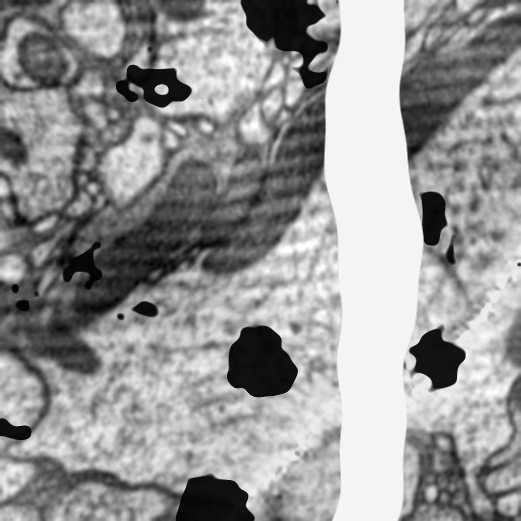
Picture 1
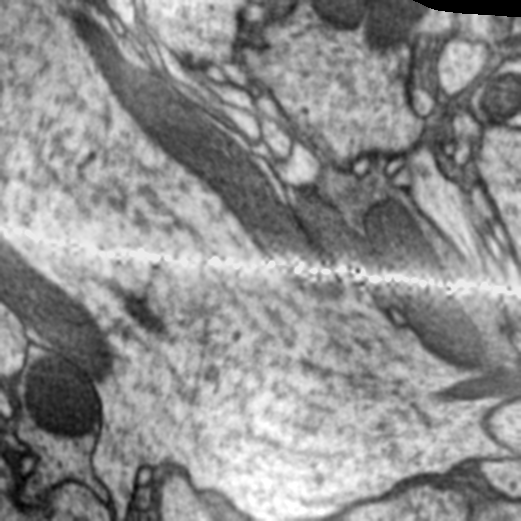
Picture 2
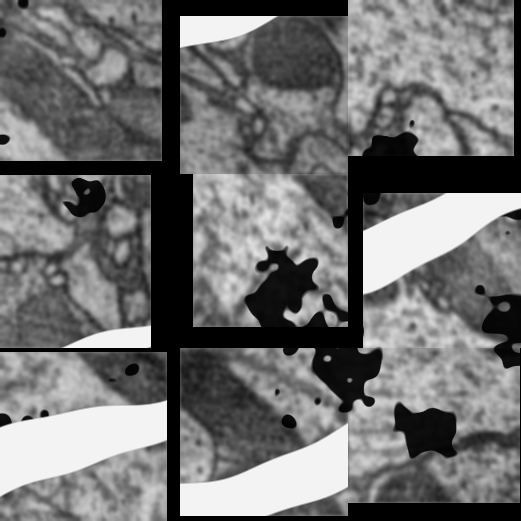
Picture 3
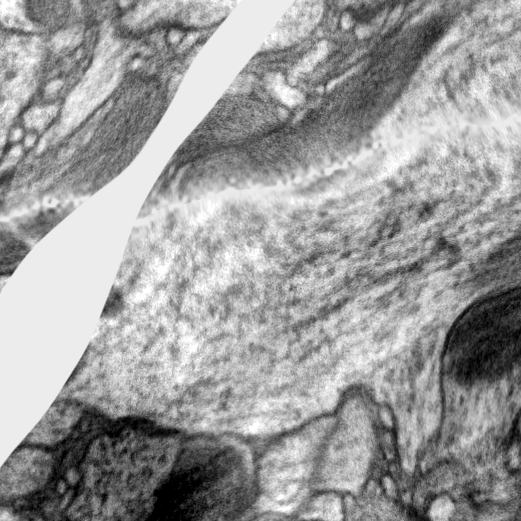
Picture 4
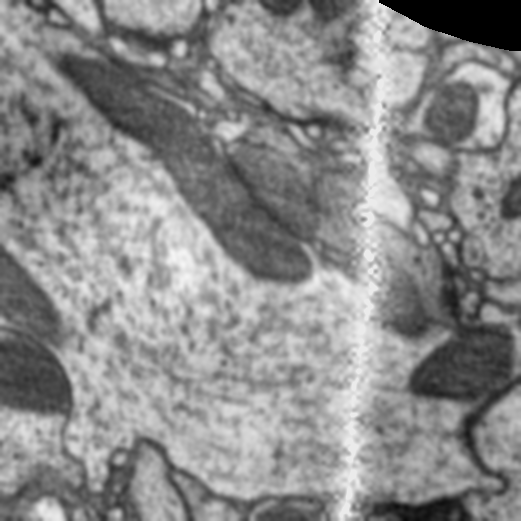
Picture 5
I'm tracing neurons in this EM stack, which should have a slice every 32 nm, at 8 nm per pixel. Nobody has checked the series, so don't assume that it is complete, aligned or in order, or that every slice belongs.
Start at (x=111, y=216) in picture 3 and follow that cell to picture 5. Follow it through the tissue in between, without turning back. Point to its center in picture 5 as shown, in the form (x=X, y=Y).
(x=440, y=161)

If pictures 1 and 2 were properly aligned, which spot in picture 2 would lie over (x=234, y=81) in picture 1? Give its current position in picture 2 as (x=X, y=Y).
(x=323, y=117)

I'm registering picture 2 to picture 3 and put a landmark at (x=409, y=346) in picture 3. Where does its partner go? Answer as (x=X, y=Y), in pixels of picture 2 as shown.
(x=355, y=346)

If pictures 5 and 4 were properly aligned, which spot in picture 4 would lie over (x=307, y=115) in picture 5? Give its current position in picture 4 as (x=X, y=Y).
(x=183, y=18)

